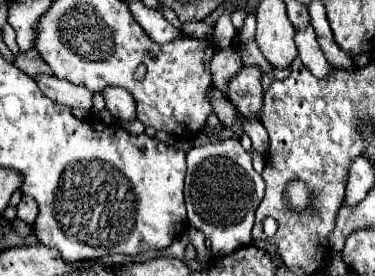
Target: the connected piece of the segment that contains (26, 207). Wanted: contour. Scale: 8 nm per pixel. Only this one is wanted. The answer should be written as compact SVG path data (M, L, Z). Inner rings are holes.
M23 197L21 203L17 205L17 217L21 221L25 221L27 225L33 225L35 223L37 213L39 213L39 207L37 207L37 203L31 197Z

